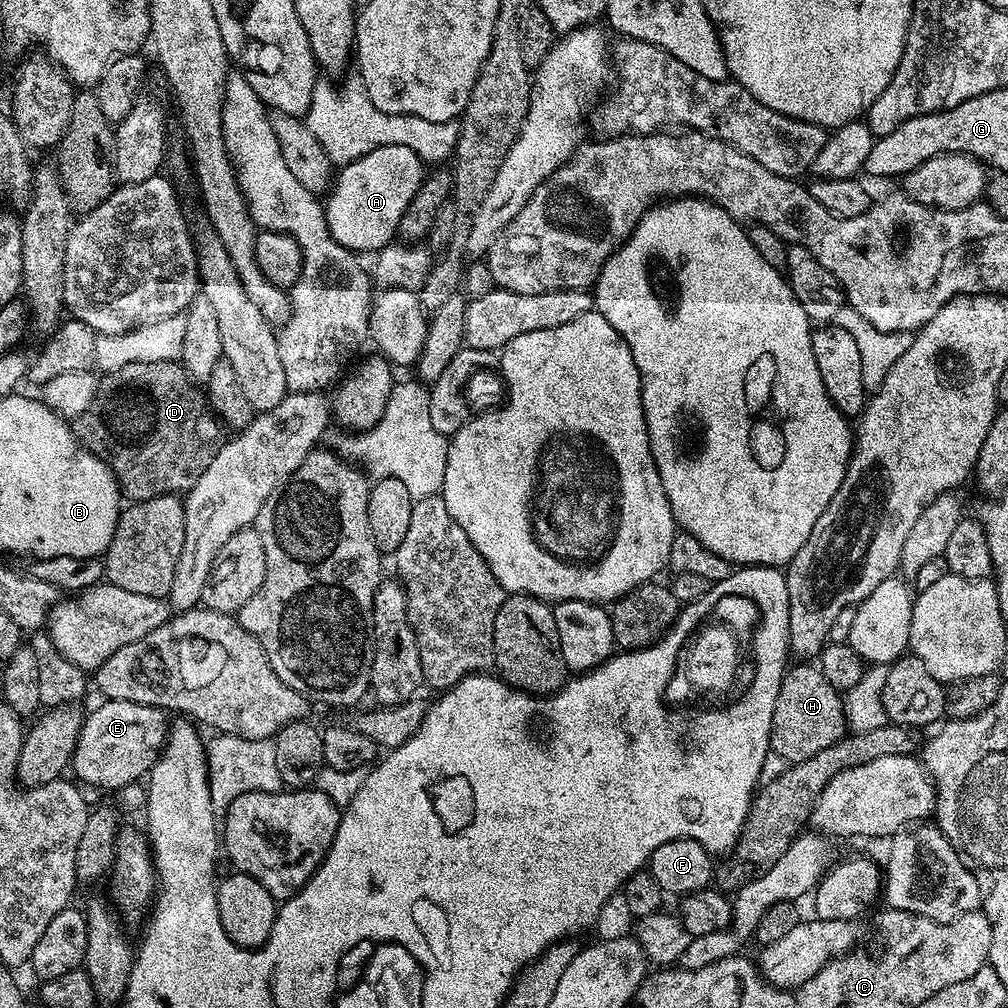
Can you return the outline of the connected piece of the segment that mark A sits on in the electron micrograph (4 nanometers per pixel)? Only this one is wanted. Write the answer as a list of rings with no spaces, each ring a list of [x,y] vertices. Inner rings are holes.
[[[378,146],[378,150],[370,150],[370,154],[343,165],[335,173],[330,191],[323,201],[324,217],[328,223],[330,234],[351,252],[357,254],[379,252],[387,244],[393,243],[394,237],[397,235],[398,222],[402,218],[410,198],[414,198],[425,175],[425,161],[420,160],[418,154],[414,154],[414,150],[410,150],[410,146]]]

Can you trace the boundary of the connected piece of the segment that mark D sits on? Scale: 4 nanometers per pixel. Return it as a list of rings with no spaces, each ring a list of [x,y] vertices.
[[[167,360],[166,362],[134,362],[130,366],[122,366],[116,372],[111,373],[107,377],[108,380],[99,385],[96,400],[81,416],[77,416],[71,421],[70,427],[79,440],[80,445],[86,451],[93,452],[103,464],[108,466],[108,469],[116,475],[116,483],[119,484],[121,493],[129,501],[135,502],[138,500],[149,500],[150,498],[158,498],[159,496],[174,496],[177,494],[186,494],[194,486],[196,476],[190,474],[183,476],[180,473],[180,456],[204,456],[209,455],[208,452],[208,416],[210,417],[210,409],[208,407],[207,395],[196,385],[188,376],[188,371],[183,364],[175,360]]]

